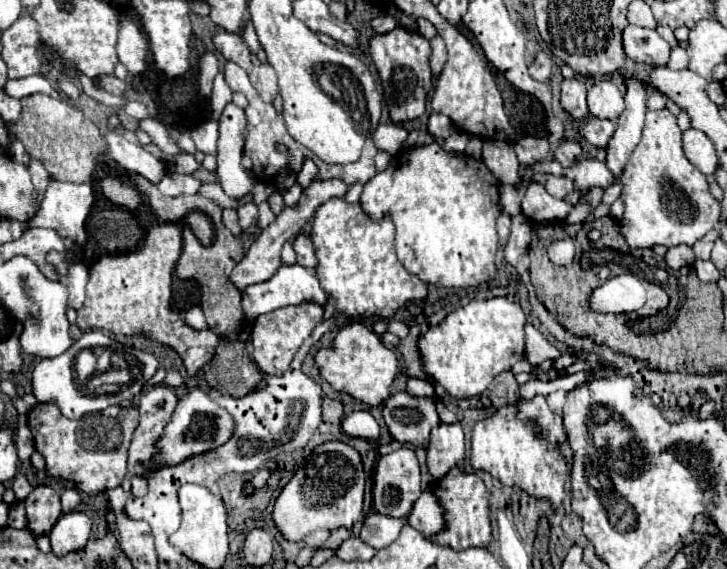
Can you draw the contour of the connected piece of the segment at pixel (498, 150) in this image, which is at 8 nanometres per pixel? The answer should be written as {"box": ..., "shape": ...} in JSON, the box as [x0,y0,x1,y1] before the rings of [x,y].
{"box":[483,139,519,185],"shape":[[[487,139],[483,143],[483,163],[501,181],[501,185],[519,183],[519,159],[509,141]]]}

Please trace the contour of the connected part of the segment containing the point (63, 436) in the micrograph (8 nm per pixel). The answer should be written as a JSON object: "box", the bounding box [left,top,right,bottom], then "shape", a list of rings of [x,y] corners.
{"box":[27,403,137,495],"shape":[[[39,403],[29,411],[27,421],[35,439],[35,449],[45,457],[51,477],[73,483],[89,495],[121,485],[127,473],[127,449],[137,429],[137,407],[107,407],[105,411],[73,421],[67,419],[57,405]]]}

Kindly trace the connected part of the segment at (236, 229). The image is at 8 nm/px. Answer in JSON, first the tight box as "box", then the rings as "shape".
{"box":[223,209,241,237],"shape":[[[223,209],[223,223],[225,223],[225,227],[233,233],[233,235],[237,235],[237,237],[241,237],[241,227],[239,227],[239,221],[237,221],[237,211],[235,209]]]}

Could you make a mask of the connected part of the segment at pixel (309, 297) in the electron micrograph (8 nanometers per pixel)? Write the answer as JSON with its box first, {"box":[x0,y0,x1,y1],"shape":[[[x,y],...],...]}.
{"box":[243,265,327,321],"shape":[[[289,265],[289,267],[281,267],[277,271],[277,275],[273,275],[273,279],[265,281],[265,283],[257,283],[257,285],[251,285],[243,291],[243,309],[245,309],[245,317],[249,321],[257,319],[259,315],[263,313],[269,313],[269,311],[275,311],[279,307],[285,307],[285,305],[301,305],[301,303],[317,303],[317,305],[325,305],[327,303],[327,295],[321,291],[319,287],[319,279],[315,275],[315,271],[307,269],[307,267],[301,267],[301,265]]]}

